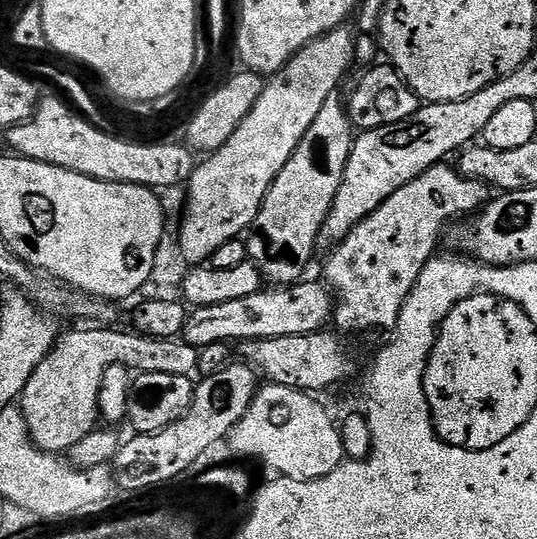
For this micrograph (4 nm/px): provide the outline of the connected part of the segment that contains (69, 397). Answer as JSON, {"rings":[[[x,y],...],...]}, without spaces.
{"rings":[[[79,328],[68,334],[62,333],[53,351],[31,372],[27,388],[23,388],[20,399],[37,402],[39,414],[25,414],[25,423],[30,432],[37,432],[37,443],[46,454],[64,455],[72,446],[79,444],[83,436],[98,429],[101,409],[99,388],[103,380],[105,363],[105,338],[79,338]]]}

